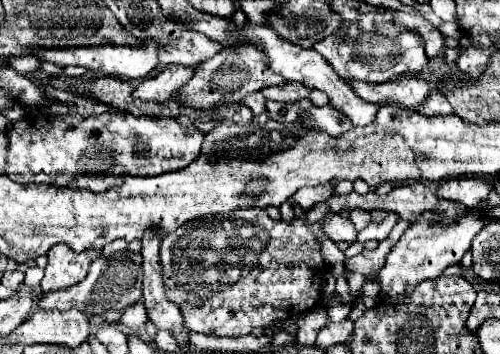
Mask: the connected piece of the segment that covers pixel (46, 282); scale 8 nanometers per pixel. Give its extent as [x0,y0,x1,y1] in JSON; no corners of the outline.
[41,245,101,293]

